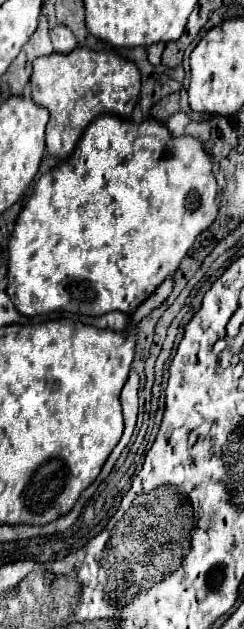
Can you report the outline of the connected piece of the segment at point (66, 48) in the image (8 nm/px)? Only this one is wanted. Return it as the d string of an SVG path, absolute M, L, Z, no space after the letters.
M54 26L50 30L50 38L52 38L52 44L54 44L56 52L68 54L68 52L72 52L76 48L76 38L66 26Z

